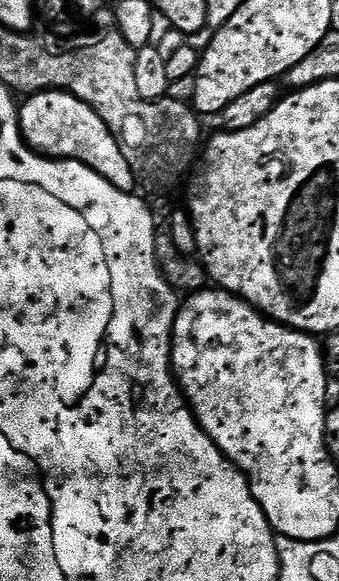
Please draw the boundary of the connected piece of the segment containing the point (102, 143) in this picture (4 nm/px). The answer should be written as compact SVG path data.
M40 91L27 96L19 104L19 116L21 133L33 151L53 159L73 159L94 169L118 189L130 192L137 190L136 174L130 169L126 157L122 157L120 143L112 136L111 129L105 125L102 117L98 117L98 113L86 105L86 101L68 91Z

